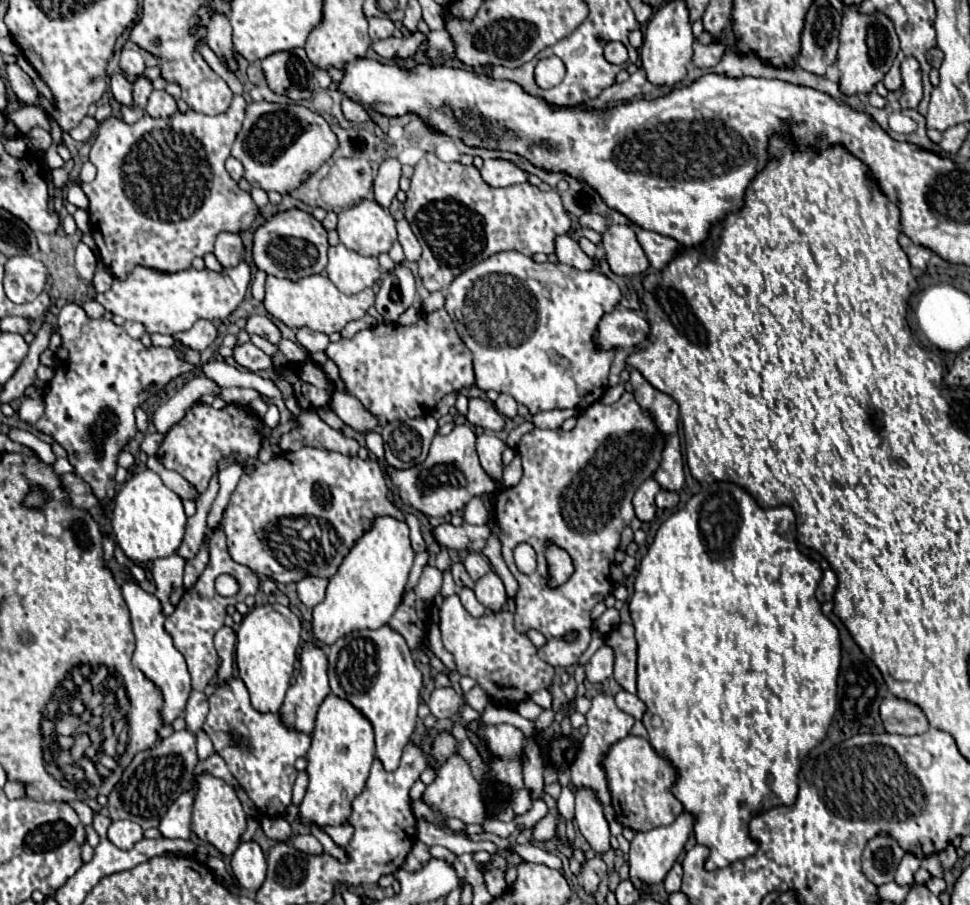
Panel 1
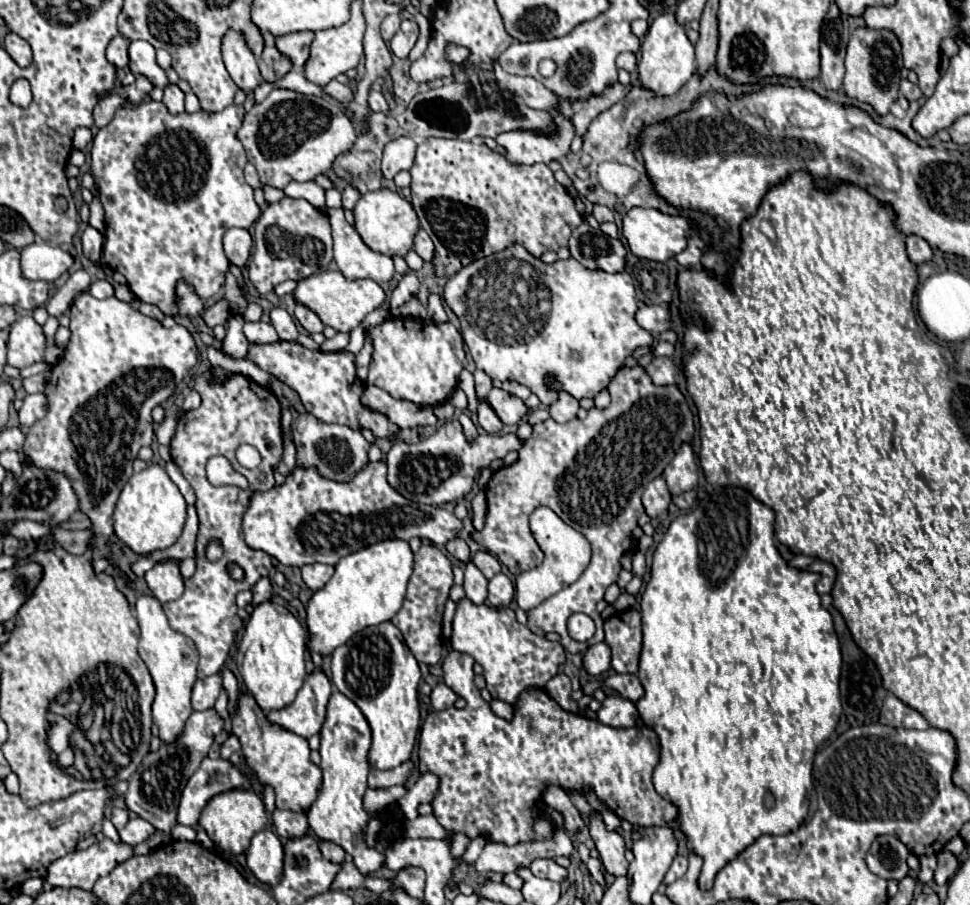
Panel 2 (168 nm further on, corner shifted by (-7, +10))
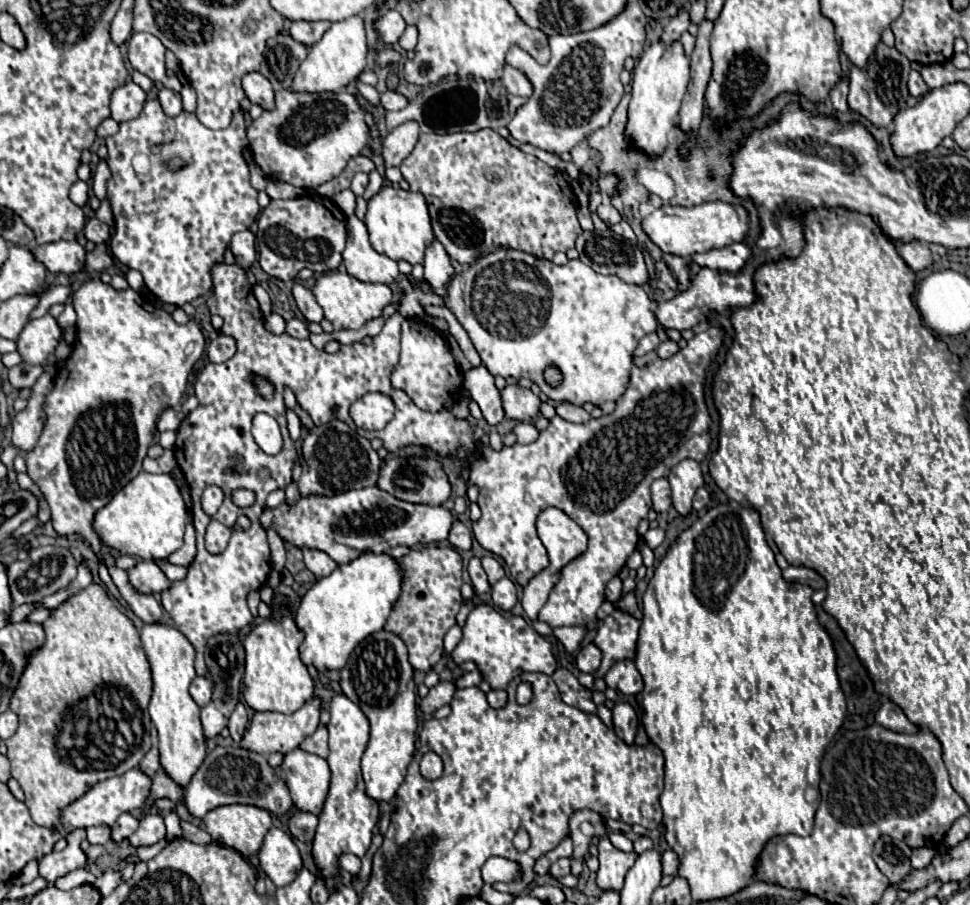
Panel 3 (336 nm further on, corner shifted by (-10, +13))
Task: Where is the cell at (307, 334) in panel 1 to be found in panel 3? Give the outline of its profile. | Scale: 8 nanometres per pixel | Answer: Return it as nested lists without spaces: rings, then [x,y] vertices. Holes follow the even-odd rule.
[[[294,284],[292,294],[294,294],[294,300],[296,300],[300,312],[304,314],[304,318],[306,318],[308,322],[320,322],[320,320],[324,318],[322,310],[320,310],[320,304],[316,302],[312,290],[304,288],[302,284]]]

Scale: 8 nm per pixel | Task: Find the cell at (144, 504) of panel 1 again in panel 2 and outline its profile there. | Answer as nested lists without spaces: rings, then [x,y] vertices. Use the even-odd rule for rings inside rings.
[[[151,463],[125,483],[113,519],[115,535],[137,555],[149,555],[157,549],[171,547],[179,539],[187,519],[187,503],[177,485],[169,479],[167,471],[161,465]]]

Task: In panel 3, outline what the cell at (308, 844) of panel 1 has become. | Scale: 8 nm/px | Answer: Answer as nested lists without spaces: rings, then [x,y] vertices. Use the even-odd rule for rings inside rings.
[[[344,854],[344,856],[340,858],[340,866],[342,866],[346,872],[350,872],[350,874],[358,874],[358,872],[360,872],[360,858],[354,856],[354,854]]]

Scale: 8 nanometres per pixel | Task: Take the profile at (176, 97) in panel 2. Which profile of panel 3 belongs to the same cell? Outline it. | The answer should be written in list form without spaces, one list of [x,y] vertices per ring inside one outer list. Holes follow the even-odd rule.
[[[162,88],[158,92],[158,100],[162,104],[162,110],[168,114],[168,116],[178,116],[182,112],[182,98],[178,92],[172,92],[168,88]]]

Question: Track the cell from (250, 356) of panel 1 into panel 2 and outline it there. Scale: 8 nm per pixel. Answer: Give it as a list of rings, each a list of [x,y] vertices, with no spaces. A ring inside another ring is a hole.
[[[233,315],[227,323],[227,335],[223,339],[223,353],[231,355],[235,359],[245,359],[249,351],[249,341],[243,333],[243,323],[239,321],[239,315]]]

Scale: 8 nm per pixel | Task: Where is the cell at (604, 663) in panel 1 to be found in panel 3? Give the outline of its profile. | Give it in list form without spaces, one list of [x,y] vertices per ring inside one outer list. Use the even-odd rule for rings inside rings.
[[[590,642],[584,648],[580,648],[580,652],[576,654],[576,666],[580,672],[596,672],[602,660],[602,652]]]

